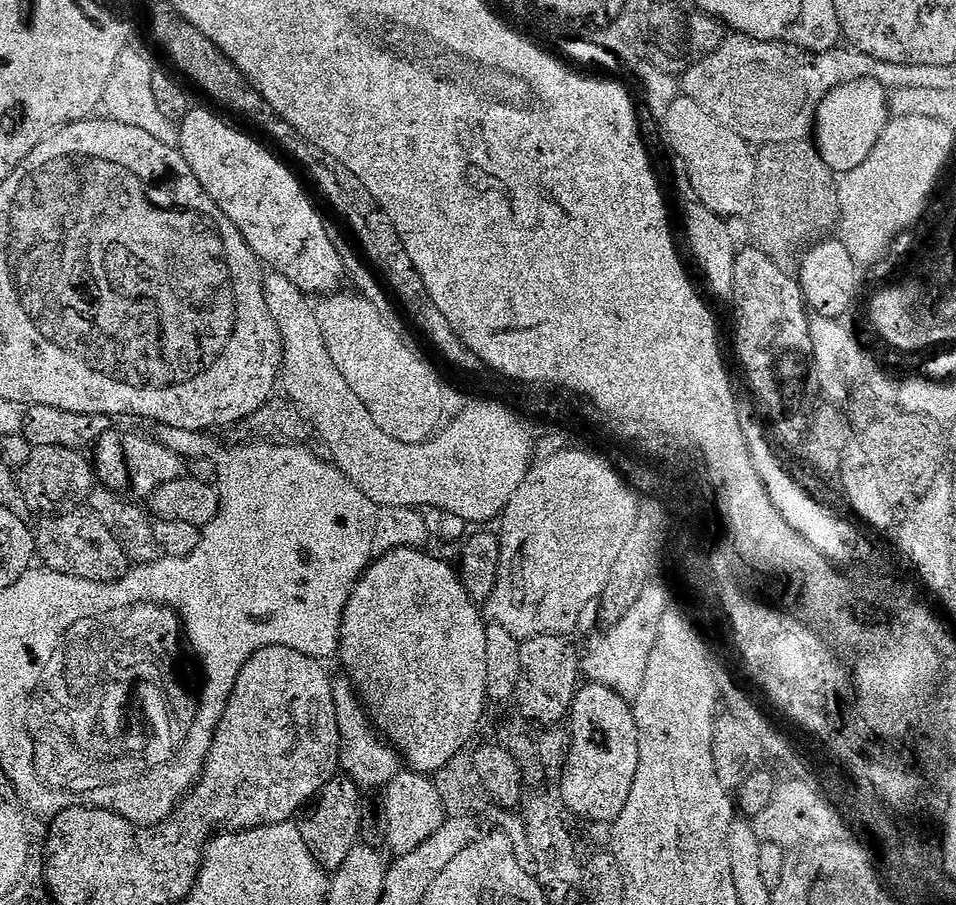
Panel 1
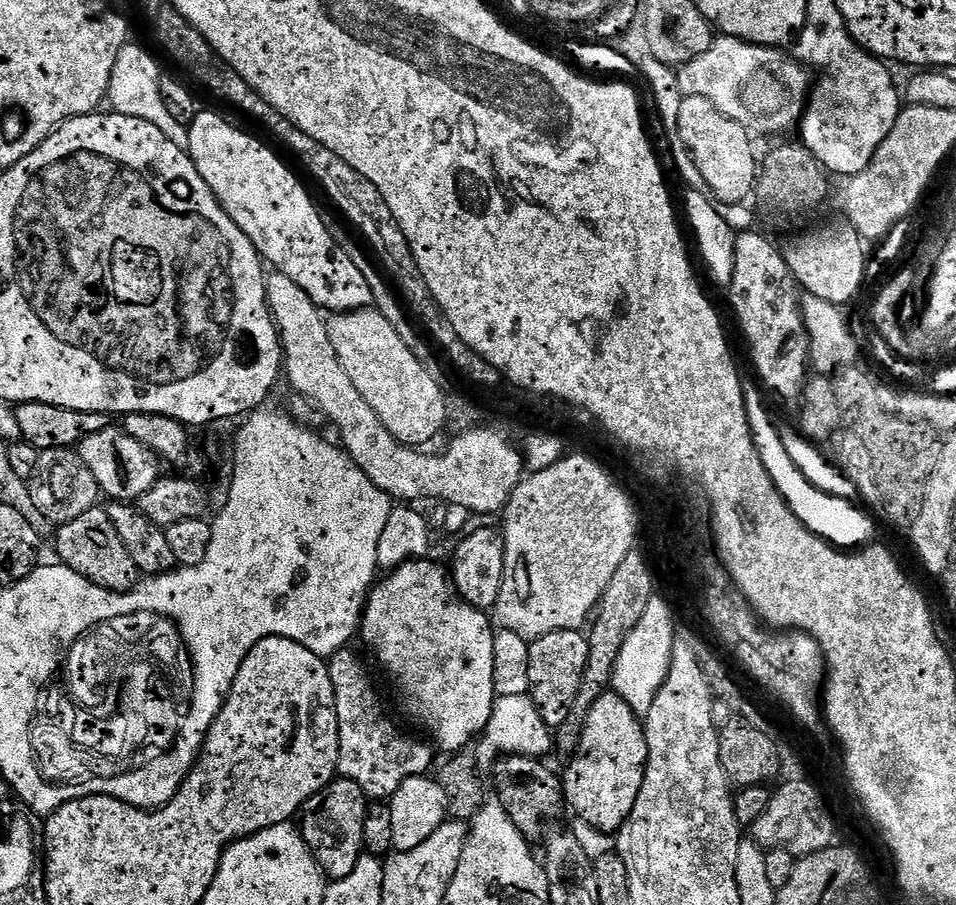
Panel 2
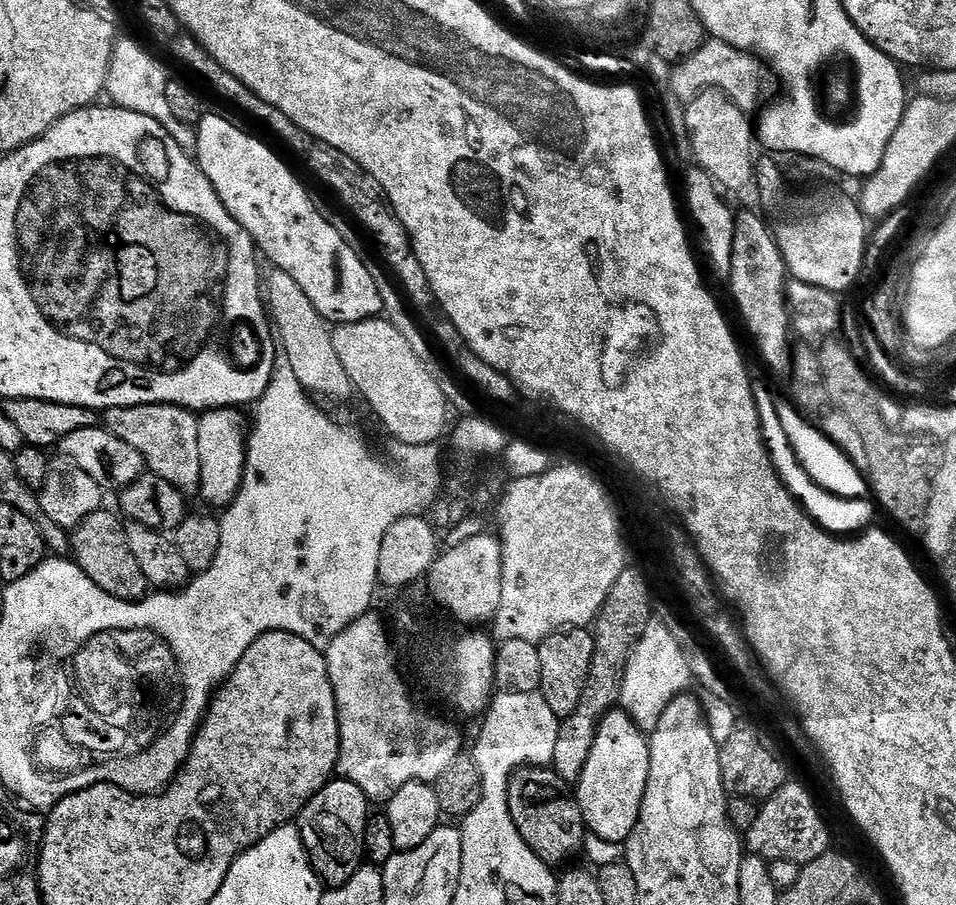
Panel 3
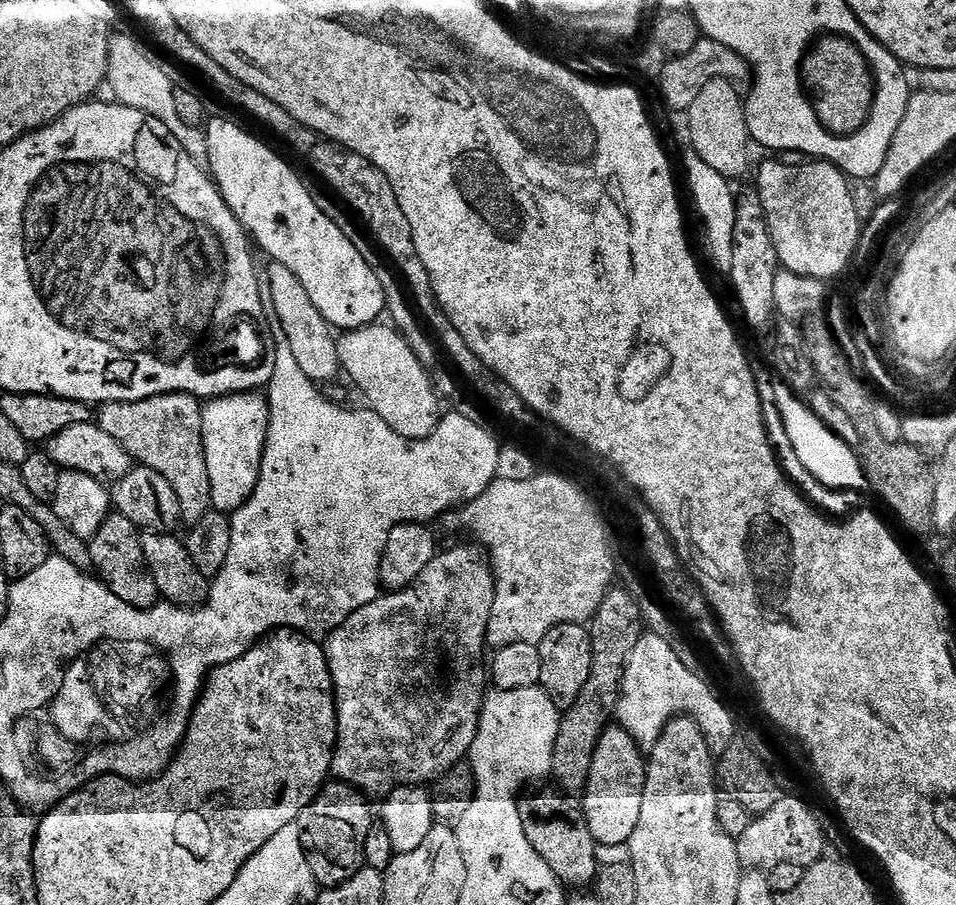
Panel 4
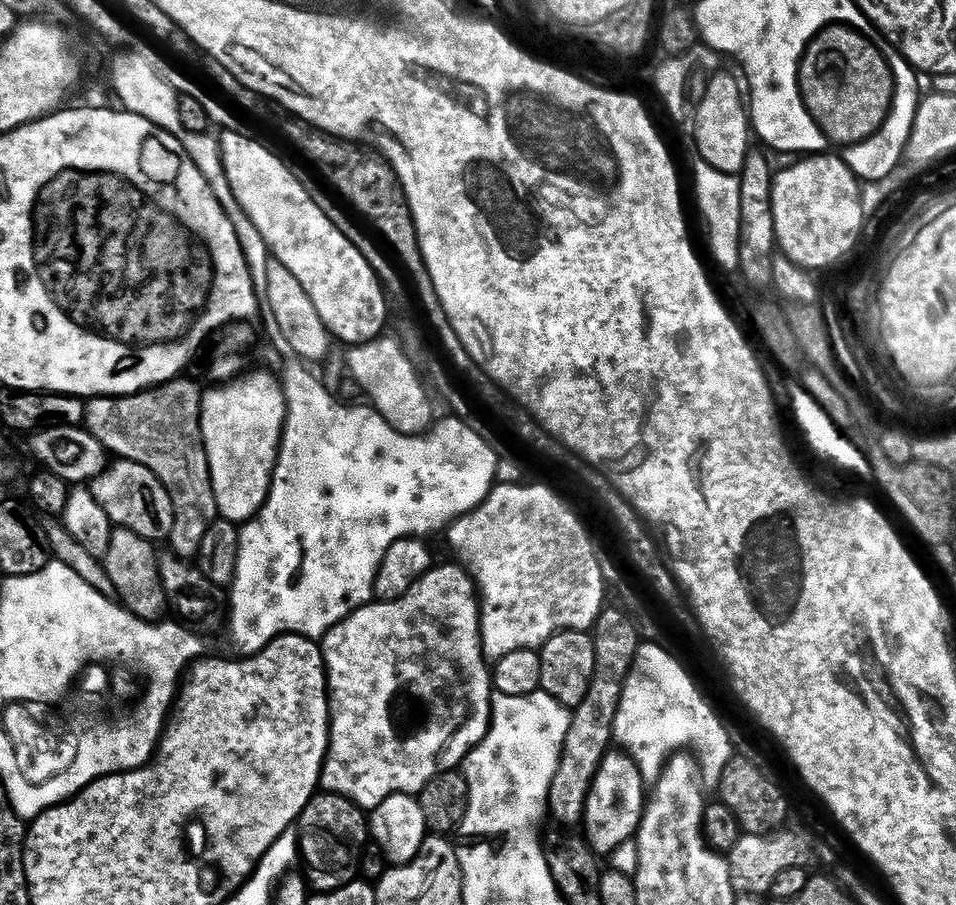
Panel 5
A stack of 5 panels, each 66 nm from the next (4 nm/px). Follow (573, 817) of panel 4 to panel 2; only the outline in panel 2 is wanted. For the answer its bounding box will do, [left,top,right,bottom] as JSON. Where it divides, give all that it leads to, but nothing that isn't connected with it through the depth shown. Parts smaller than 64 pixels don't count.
[495,756,566,842]

